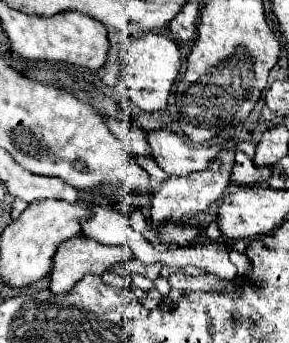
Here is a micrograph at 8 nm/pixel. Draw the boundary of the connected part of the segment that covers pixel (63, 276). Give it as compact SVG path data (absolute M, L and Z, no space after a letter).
M76 236L76 238L70 238L66 240L64 244L58 246L54 258L52 258L52 270L50 270L50 286L48 290L52 294L58 294L58 296L64 296L72 290L72 286L84 276L84 274L94 274L94 276L102 276L112 264L116 262L124 262L124 260L130 260L132 258L132 252L124 246L104 246L96 240L90 240L90 238L84 238L84 236Z

